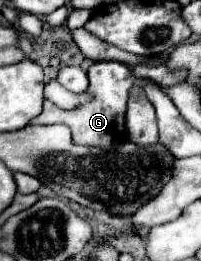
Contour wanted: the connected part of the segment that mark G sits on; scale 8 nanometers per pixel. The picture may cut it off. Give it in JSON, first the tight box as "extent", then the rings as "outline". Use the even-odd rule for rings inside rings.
{"extent":[30,63,148,149],"outline":[[[94,63],[88,69],[88,79],[90,79],[90,87],[88,87],[88,95],[92,97],[90,101],[74,107],[74,109],[60,109],[56,107],[52,101],[44,99],[44,109],[38,117],[34,117],[30,123],[32,125],[54,125],[54,123],[62,123],[68,125],[72,129],[72,141],[76,141],[78,145],[92,145],[98,149],[114,149],[126,133],[126,101],[128,101],[128,91],[134,85],[144,87],[148,81],[146,79],[138,79],[132,75],[132,69],[126,67],[124,63]]]}

